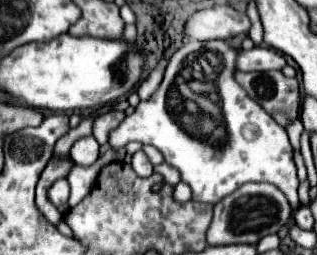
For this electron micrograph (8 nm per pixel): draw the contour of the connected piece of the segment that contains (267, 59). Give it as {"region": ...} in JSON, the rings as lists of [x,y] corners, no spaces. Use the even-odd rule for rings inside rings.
{"region":[[[255,46],[251,50],[239,50],[237,54],[237,70],[241,72],[267,72],[267,70],[281,70],[285,66],[285,58],[275,52],[273,48]]]}

